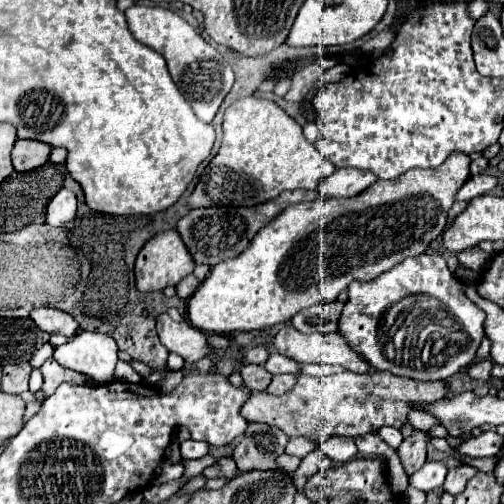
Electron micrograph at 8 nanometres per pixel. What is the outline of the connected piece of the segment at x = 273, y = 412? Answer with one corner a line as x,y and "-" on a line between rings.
342,372
334,376
314,378
300,376
292,392
284,396
272,396
268,392
252,392
242,406
242,416
248,422
262,422
280,428
288,438
306,436
318,444
324,444
332,436
358,438
370,432
378,432
382,426
400,428
406,424
406,416
412,410
408,402
436,402
448,396
446,382
420,382
390,372

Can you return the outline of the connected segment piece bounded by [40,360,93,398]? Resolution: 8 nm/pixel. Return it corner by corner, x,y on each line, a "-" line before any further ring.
46,360
44,366
40,368
40,372
44,374
44,386
42,386
42,394
44,398
48,398
48,394
54,394
54,390
66,382
66,384
92,384
93,381
88,376
72,376
70,370
62,368
56,360

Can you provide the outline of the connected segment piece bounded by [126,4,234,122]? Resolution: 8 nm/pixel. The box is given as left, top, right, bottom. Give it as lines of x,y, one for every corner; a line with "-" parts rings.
134,4
132,8
126,10
126,20
128,20
128,30
138,42
150,46
152,50
164,56
174,84
178,86
182,96
190,102
196,116
204,122
212,122
224,96
230,92
234,84
234,72
232,66
224,60
224,54
220,54
182,16
178,16
172,10
160,6

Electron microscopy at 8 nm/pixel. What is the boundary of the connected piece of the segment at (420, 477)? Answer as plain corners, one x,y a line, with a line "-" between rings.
426,462
424,468
420,468
416,474
412,474
408,478
408,482
412,488
430,492
430,490
440,488
444,484
446,472
448,472
448,468
442,462

